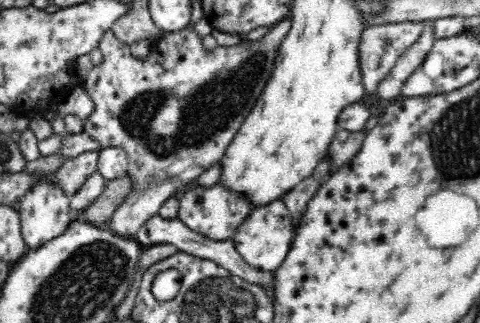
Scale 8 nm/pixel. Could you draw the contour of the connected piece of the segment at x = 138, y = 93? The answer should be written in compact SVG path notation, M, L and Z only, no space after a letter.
M285 19L258 40L248 40L234 46L218 46L207 51L202 45L202 36L189 27L154 40L145 58L134 57L129 45L110 30L104 33L98 45L103 62L90 70L82 84L94 102L94 111L88 117L84 131L98 140L103 148L121 147L129 159L127 173L134 178L132 194L114 210L105 229L120 237L134 237L143 223L159 211L164 201L192 186L204 171L224 158L232 139L235 139L256 99L263 93L277 47L289 29L290 21Z

